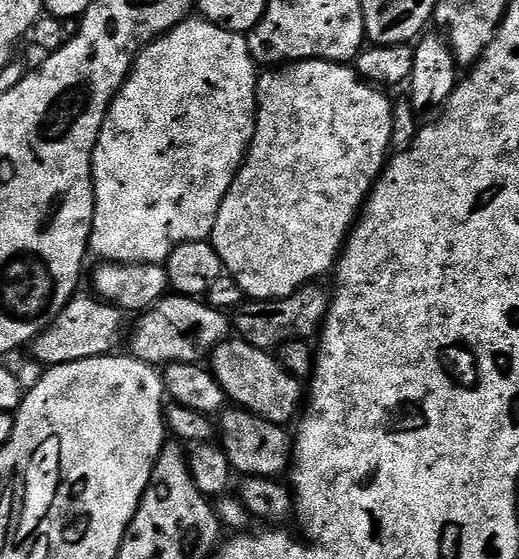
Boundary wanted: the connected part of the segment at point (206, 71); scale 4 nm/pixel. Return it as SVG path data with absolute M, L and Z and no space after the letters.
M191 17L177 24L172 31L140 51L130 75L123 83L123 88L115 94L115 100L107 110L103 128L99 130L99 146L96 147L93 157L91 176L95 178L95 216L91 226L89 251L92 256L96 255L96 260L104 263L166 264L178 243L210 240L223 199L233 185L235 174L243 166L243 158L247 156L247 150L251 147L251 138L255 136L256 86L257 64L251 56L247 35L221 29L202 17Z

